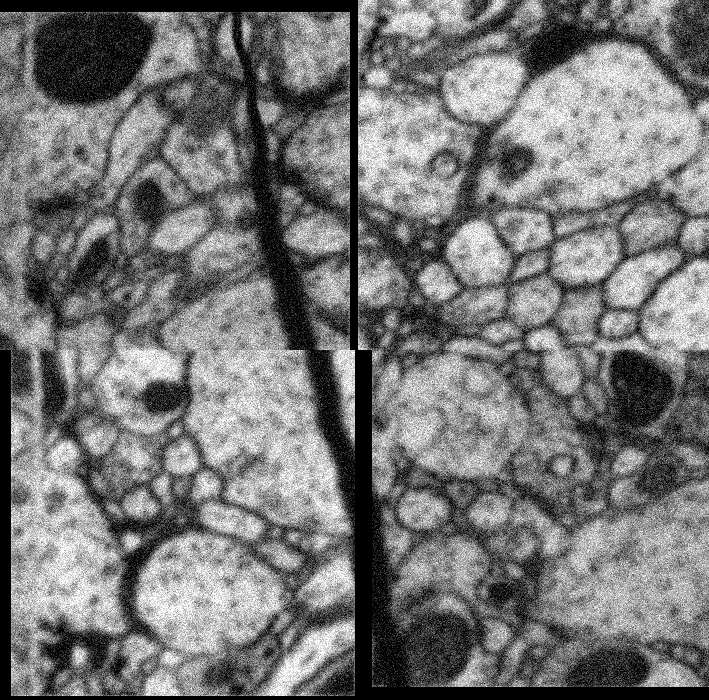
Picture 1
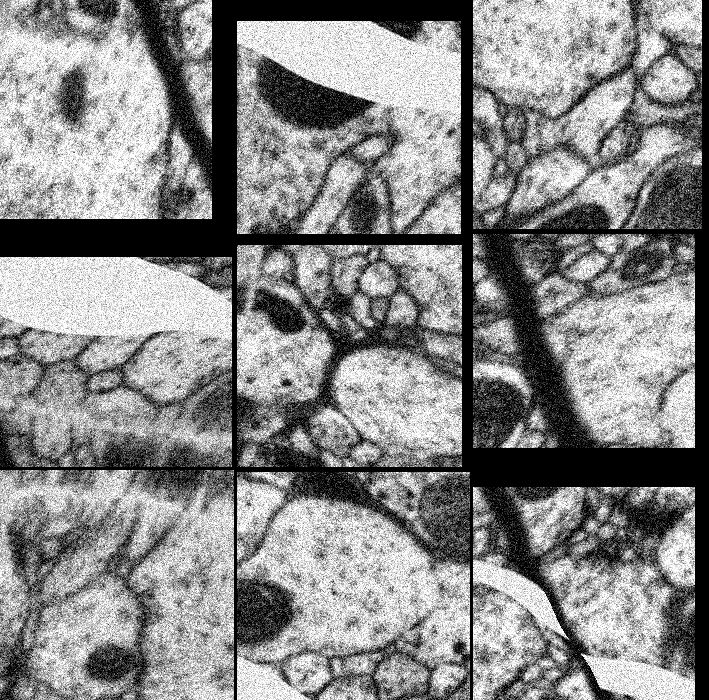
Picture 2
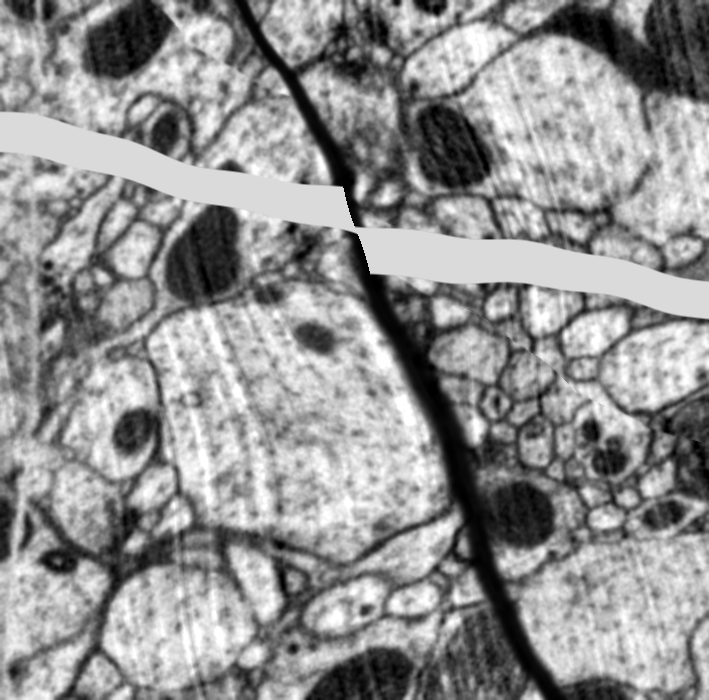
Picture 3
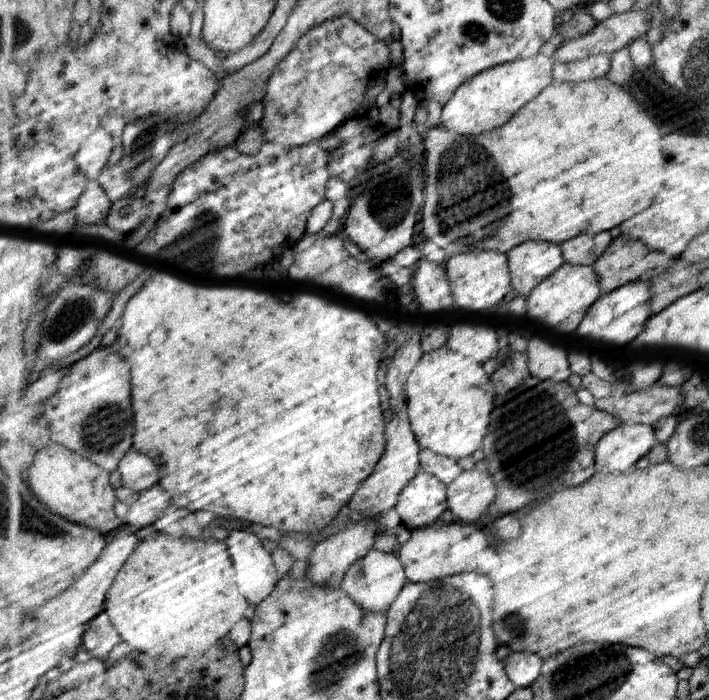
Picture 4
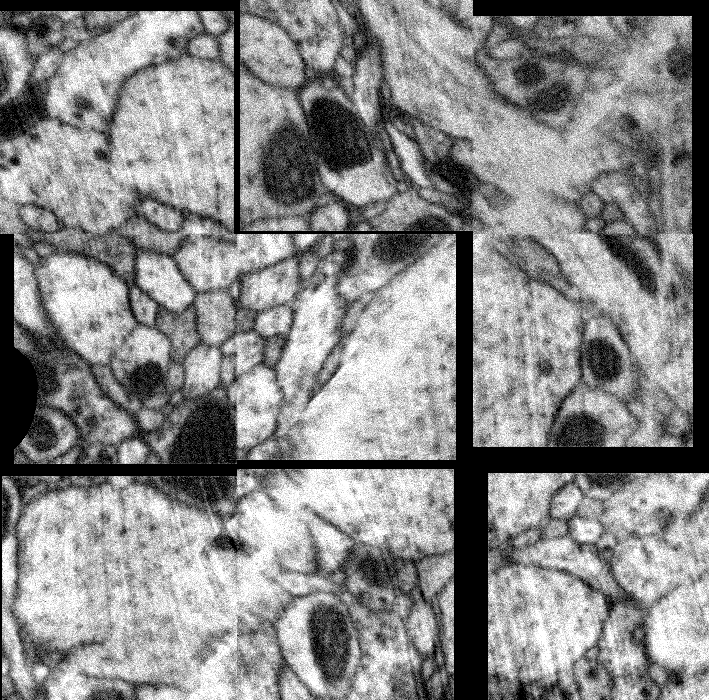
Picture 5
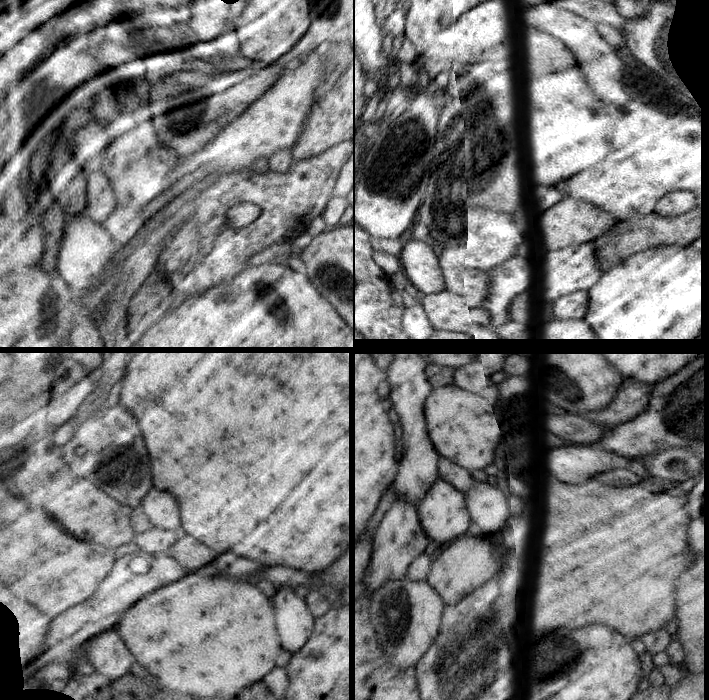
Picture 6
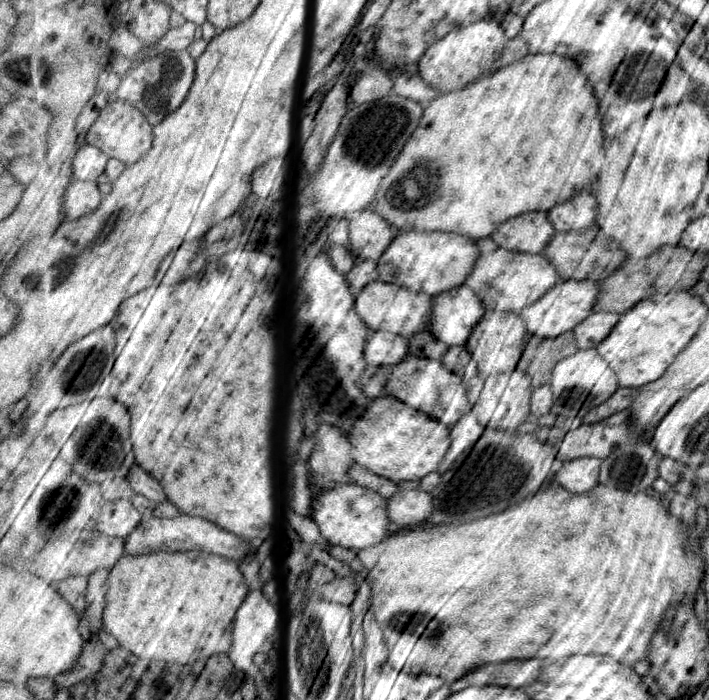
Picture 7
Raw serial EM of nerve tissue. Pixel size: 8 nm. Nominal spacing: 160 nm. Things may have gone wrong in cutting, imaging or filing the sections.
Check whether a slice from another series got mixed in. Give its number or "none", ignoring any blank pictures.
none

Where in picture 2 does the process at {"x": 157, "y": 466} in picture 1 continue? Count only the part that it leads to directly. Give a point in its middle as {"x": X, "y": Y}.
{"x": 347, "y": 274}

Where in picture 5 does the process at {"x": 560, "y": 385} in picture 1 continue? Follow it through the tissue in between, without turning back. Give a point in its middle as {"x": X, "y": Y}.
{"x": 201, "y": 367}

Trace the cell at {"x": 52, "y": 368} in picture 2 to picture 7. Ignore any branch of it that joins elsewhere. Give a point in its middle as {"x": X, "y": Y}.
{"x": 540, "y": 356}

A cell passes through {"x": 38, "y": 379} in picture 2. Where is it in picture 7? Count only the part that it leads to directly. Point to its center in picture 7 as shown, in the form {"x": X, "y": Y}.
{"x": 498, "y": 344}

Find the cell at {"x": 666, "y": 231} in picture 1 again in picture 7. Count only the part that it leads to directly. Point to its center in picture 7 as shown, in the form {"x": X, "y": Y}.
{"x": 591, "y": 256}

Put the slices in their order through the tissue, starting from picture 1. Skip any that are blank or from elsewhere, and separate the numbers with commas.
1, 2, 3, 4, 6, 5, 7

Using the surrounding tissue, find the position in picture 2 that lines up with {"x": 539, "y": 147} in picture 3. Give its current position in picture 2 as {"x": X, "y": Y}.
{"x": 331, "y": 604}

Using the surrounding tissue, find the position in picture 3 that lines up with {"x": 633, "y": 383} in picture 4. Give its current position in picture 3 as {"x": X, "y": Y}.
{"x": 607, "y": 468}

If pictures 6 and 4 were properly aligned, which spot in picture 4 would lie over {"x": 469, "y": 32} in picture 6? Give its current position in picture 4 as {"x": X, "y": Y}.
{"x": 466, "y": 102}

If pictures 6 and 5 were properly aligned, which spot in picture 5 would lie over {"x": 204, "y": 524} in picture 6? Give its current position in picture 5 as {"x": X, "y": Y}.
{"x": 524, "y": 510}

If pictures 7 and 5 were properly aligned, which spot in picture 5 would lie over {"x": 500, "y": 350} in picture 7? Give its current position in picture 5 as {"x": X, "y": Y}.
{"x": 219, "y": 331}

